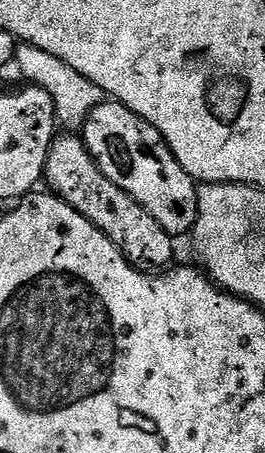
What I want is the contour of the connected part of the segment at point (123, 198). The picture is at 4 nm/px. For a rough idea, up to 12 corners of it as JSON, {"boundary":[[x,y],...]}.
{"boundary":[[81,138],[55,139],[49,191],[139,272],[175,263],[175,237],[102,173]]}

